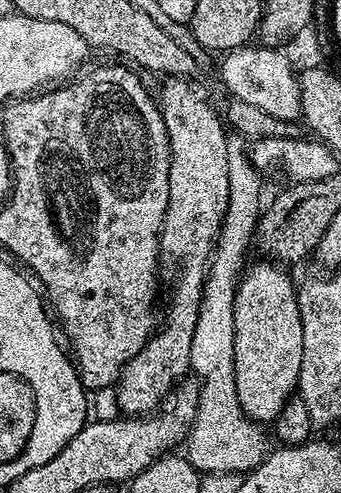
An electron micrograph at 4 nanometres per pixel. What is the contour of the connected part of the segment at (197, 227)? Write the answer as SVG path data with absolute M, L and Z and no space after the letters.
M169 78L164 81L159 95L161 117L169 139L169 201L161 227L161 254L166 261L181 265L169 296L169 309L165 316L163 312L163 323L143 350L127 362L115 385L117 404L129 418L156 413L165 397L190 371L191 338L195 334L205 275L227 214L229 136L221 125L219 112L217 117L216 110L192 86L188 79Z

